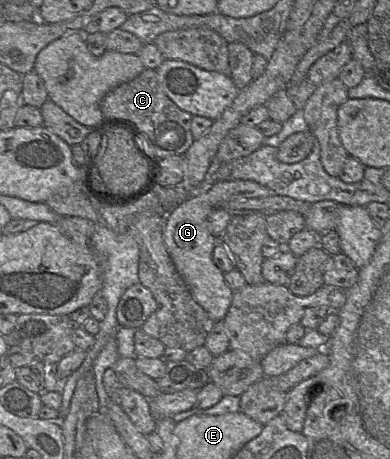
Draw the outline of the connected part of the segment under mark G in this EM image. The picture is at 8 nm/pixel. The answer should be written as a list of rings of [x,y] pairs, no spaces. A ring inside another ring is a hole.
[[[251,180],[220,181],[207,192],[193,196],[176,206],[166,215],[164,240],[178,271],[186,281],[194,299],[215,322],[223,321],[230,308],[233,291],[225,281],[224,273],[215,265],[213,250],[220,238],[214,237],[208,229],[210,213],[222,204],[241,198],[277,195],[268,187]]]

